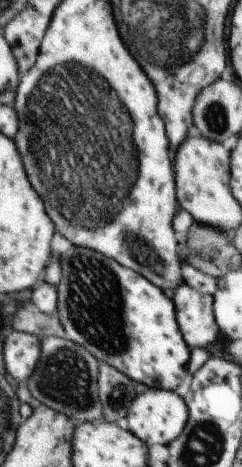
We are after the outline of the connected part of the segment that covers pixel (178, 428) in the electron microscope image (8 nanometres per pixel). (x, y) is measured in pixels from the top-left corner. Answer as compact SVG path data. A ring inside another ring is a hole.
M148 388L144 394L138 394L127 413L128 431L146 445L171 444L186 427L188 410L185 401L177 393L165 389Z

